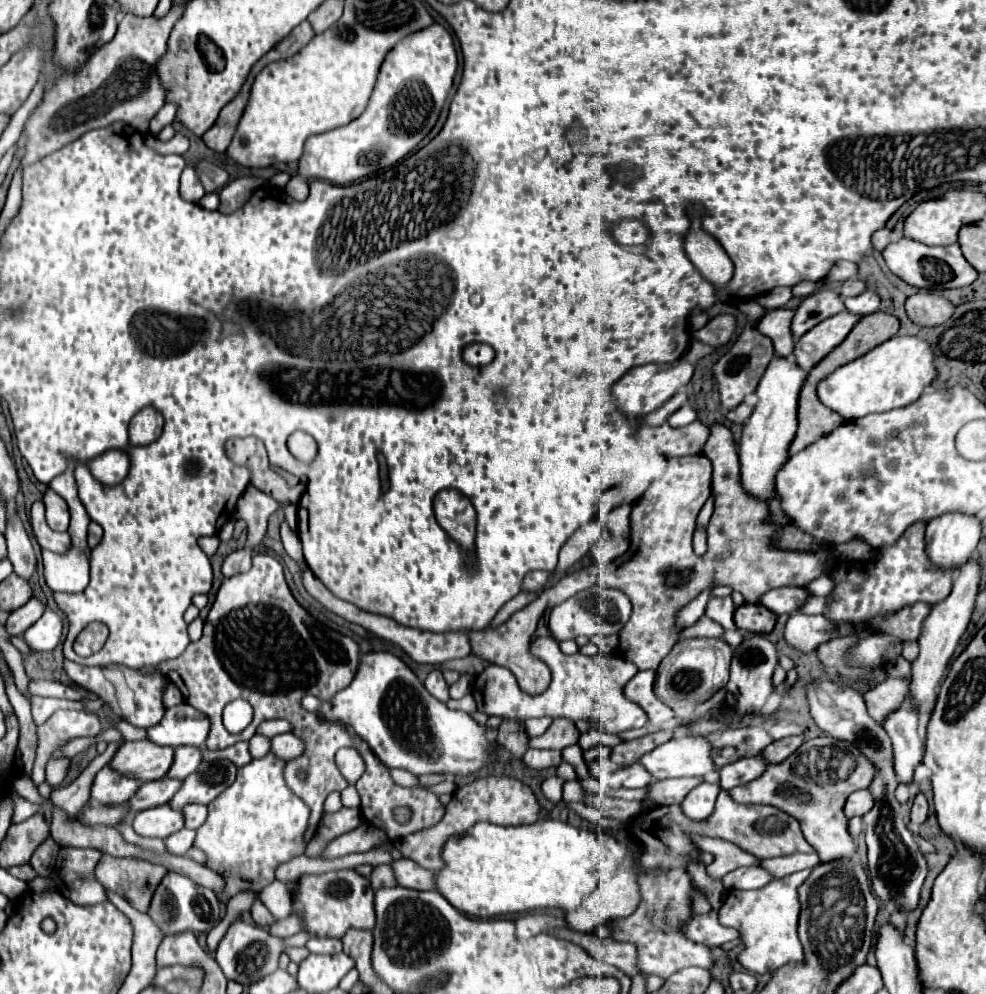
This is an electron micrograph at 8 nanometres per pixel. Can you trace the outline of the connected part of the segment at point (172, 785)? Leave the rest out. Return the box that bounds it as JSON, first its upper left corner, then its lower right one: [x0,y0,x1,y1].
[128,778,182,816]

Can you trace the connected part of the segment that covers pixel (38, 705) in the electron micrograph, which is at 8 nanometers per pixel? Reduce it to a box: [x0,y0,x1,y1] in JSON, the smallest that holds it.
[32,696,86,724]

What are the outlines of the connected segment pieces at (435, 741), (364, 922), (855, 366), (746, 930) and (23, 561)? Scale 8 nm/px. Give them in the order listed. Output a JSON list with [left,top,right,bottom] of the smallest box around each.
[[302,652,490,776],[294,870,376,938],[816,336,936,420],[718,870,812,974],[4,514,36,580]]

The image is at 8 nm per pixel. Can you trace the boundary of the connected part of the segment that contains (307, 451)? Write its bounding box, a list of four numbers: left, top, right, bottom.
[288,432,318,462]

